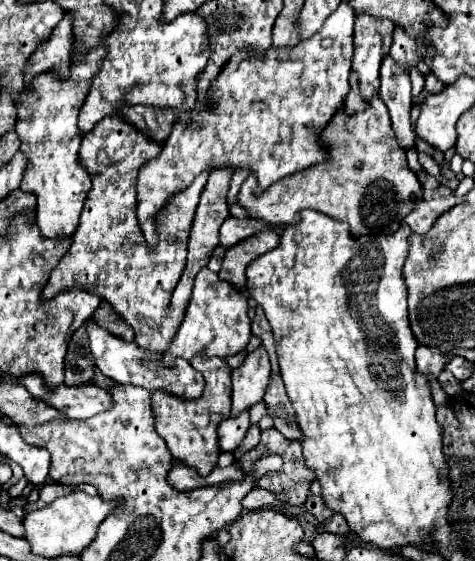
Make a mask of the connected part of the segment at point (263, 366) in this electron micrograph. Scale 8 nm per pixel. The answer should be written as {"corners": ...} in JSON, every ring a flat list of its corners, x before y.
{"corners":[[263,346,249,352,239,368,231,372,233,378,233,408,231,416,239,416,253,404,263,400,265,388,269,384,269,356]]}

